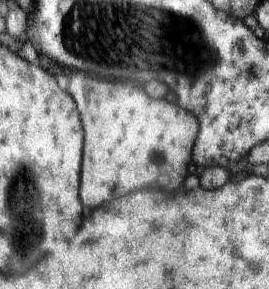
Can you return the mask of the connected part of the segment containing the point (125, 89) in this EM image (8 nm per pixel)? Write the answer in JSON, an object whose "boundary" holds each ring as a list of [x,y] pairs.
{"boundary":[[[83,73],[72,74],[67,92],[75,96],[75,104],[79,104],[79,112],[83,112],[83,124],[87,124],[87,152],[83,152],[83,188],[79,188],[79,192],[83,192],[83,206],[97,208],[111,202],[113,198],[127,196],[137,188],[153,188],[151,178],[155,178],[157,186],[167,186],[169,190],[183,184],[187,166],[191,162],[189,156],[201,130],[194,114],[166,99],[147,98],[142,84],[137,88],[127,82],[105,82]]]}

